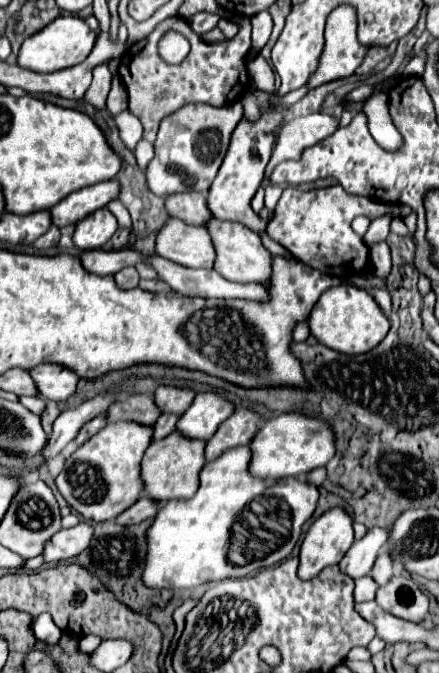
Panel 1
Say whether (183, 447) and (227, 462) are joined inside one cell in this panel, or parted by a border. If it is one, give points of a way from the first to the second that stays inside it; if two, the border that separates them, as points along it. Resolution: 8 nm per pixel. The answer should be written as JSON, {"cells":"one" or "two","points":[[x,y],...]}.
{"cells":"two","points":[[161,504],[168,502],[169,500],[192,498],[199,489],[200,473],[202,472],[202,469],[205,467],[206,461]]}

